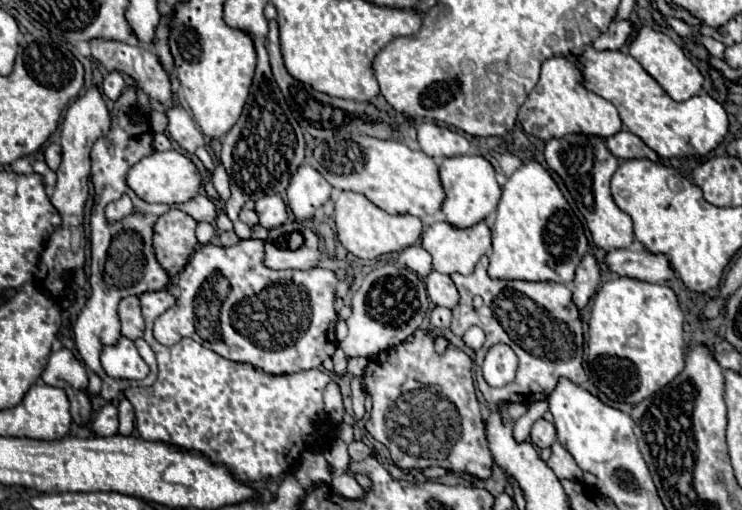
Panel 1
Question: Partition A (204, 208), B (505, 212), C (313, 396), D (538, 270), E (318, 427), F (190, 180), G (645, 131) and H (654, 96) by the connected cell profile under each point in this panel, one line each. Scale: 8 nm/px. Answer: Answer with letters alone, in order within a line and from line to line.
A
B D
C E
F
G H

